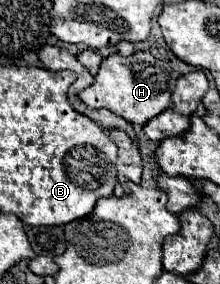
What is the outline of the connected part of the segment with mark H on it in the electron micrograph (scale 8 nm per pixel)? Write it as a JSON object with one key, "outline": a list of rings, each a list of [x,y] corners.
{"outline":[[[142,51],[132,53],[128,57],[114,53],[102,61],[100,71],[94,77],[94,83],[88,89],[80,91],[78,97],[90,109],[108,109],[124,117],[128,123],[144,125],[152,117],[172,107],[174,83],[176,83],[176,75],[172,73],[172,67],[166,61],[160,61],[154,55]]]}

